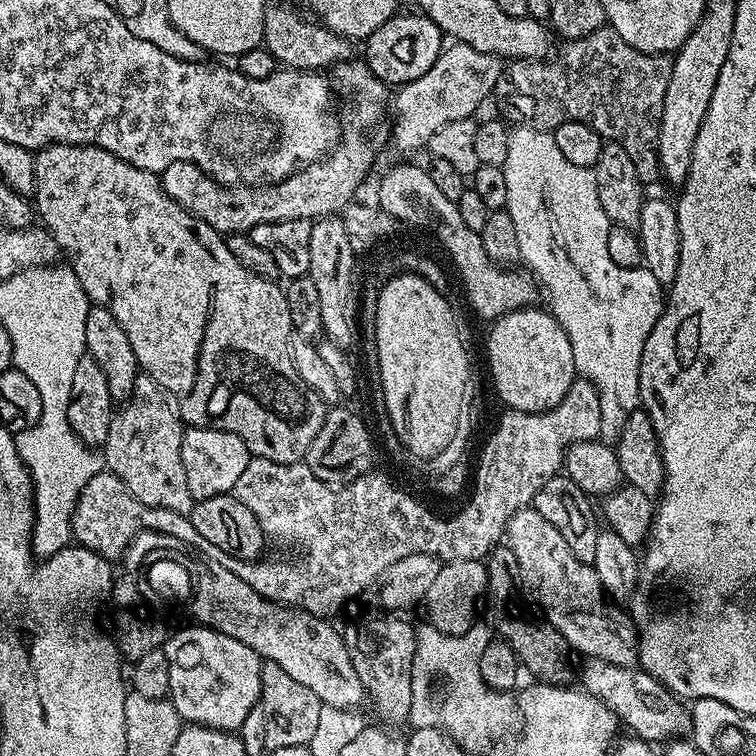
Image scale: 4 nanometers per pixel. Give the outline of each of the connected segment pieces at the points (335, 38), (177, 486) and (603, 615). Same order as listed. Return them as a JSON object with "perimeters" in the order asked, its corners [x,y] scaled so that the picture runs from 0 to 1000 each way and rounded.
{"perimeters":[[[[356,4],[351,9],[347,58],[366,82],[381,93],[434,93],[440,86],[467,78],[467,60],[462,54],[397,16],[390,16],[381,5]]],[[[181,496],[175,522],[163,530],[160,540],[164,541],[160,545],[157,541],[148,552],[146,574],[140,574],[135,594],[135,608],[142,623],[167,638],[167,648],[172,648],[183,664],[253,684],[257,663],[246,643],[246,622],[241,618],[245,562],[237,544],[222,533],[224,525],[198,499]]],[[[700,669],[690,676],[683,677],[675,685],[669,705],[669,724],[680,728],[683,747],[688,762],[693,767],[694,779],[709,787],[714,804],[720,808],[718,819],[729,825],[743,844],[749,844],[753,858],[758,864],[769,862],[769,869],[780,873],[795,873],[823,884],[840,884],[844,878],[844,831],[840,831],[825,815],[808,815],[804,804],[799,800],[802,784],[796,770],[791,765],[787,751],[782,746],[759,738],[759,728],[749,722],[743,706],[717,685],[708,672]]]]}

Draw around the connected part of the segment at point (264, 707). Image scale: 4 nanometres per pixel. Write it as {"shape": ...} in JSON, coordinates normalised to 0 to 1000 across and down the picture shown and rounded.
{"shape":[[[348,874],[344,881],[344,923],[341,927],[341,947],[344,942],[344,963],[349,967],[351,991],[394,987],[401,989],[411,985],[415,966],[421,962],[421,944],[425,939],[423,925],[399,907],[399,902],[384,897],[368,876]]]}

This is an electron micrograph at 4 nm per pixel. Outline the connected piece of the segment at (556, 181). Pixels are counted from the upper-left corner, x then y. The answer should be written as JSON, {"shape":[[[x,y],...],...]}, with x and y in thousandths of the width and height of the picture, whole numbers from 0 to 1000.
{"shape":[[[679,168],[672,177],[669,214],[669,279],[680,288],[680,306],[685,310],[688,344],[709,368],[718,390],[725,392],[724,406],[730,418],[749,437],[754,463],[759,463],[759,484],[771,501],[791,516],[796,532],[794,577],[812,585],[823,574],[823,563],[836,545],[847,540],[847,480],[854,447],[870,426],[881,406],[881,381],[851,352],[824,354],[807,341],[802,325],[806,295],[796,267],[791,267],[788,229],[782,222],[758,220],[738,200],[730,175],[718,169]]]}

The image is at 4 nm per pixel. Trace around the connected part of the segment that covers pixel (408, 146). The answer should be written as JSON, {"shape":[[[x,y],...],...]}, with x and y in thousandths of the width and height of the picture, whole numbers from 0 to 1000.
{"shape":[[[598,56],[583,67],[582,75],[548,108],[533,112],[521,127],[521,163],[524,172],[516,179],[517,189],[529,201],[550,201],[560,197],[566,185],[590,161],[606,161],[628,155],[635,136],[656,120],[656,110],[664,94],[657,75],[627,66],[619,58]]]}

